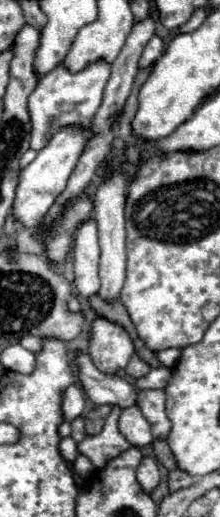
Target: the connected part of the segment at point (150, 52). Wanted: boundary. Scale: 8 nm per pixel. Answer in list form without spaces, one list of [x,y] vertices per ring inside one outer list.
[[[153,35],[151,41],[149,41],[149,43],[145,45],[145,49],[143,49],[143,55],[141,55],[141,59],[139,59],[139,69],[151,67],[151,65],[161,57],[161,53],[163,53],[163,41],[161,41],[161,37]]]

